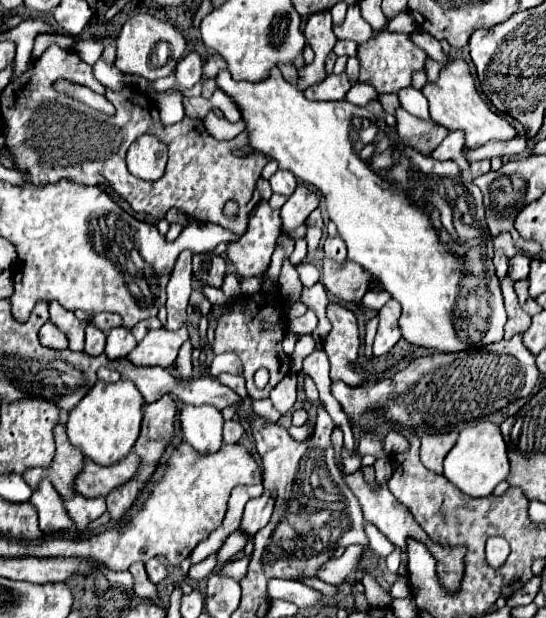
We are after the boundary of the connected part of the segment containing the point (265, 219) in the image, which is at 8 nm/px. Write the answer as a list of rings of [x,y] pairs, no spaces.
[[[260,200],[250,214],[248,232],[238,242],[230,242],[226,250],[240,278],[266,274],[276,240],[280,238],[280,226],[280,212],[272,210],[266,200]]]

